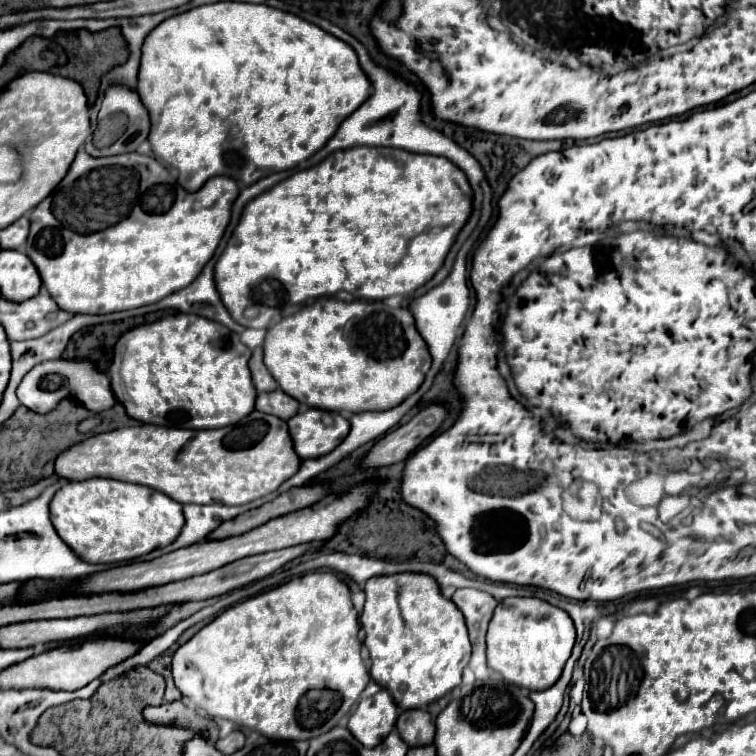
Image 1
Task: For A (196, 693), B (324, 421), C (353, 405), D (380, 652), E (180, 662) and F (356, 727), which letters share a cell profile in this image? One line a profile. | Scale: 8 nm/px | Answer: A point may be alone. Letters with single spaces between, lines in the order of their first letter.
A E
B
C
D
F

